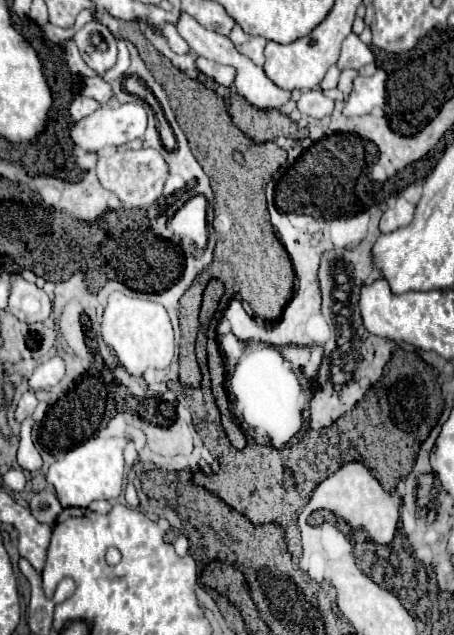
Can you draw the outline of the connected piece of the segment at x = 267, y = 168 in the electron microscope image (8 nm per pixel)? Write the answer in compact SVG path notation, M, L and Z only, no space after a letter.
M122 21L122 25L118 27L118 37L124 37L136 45L142 61L166 91L176 121L182 127L190 143L190 149L194 151L194 157L198 159L198 163L202 163L202 169L206 171L214 187L214 231L218 235L214 263L194 281L194 287L190 287L190 291L186 291L186 295L180 299L180 383L184 387L200 387L202 375L196 363L194 343L198 333L202 293L210 279L220 279L226 287L224 297L238 297L246 301L252 307L254 317L268 323L280 319L284 307L292 299L292 263L286 255L286 249L272 231L264 195L264 187L272 179L274 171L278 171L286 163L286 151L280 149L274 141L256 145L252 139L248 139L238 127L232 125L222 97L218 97L212 89L206 89L204 85L192 81L186 73L176 69L164 55L156 53L156 49L150 45L150 41L144 37L136 23Z

